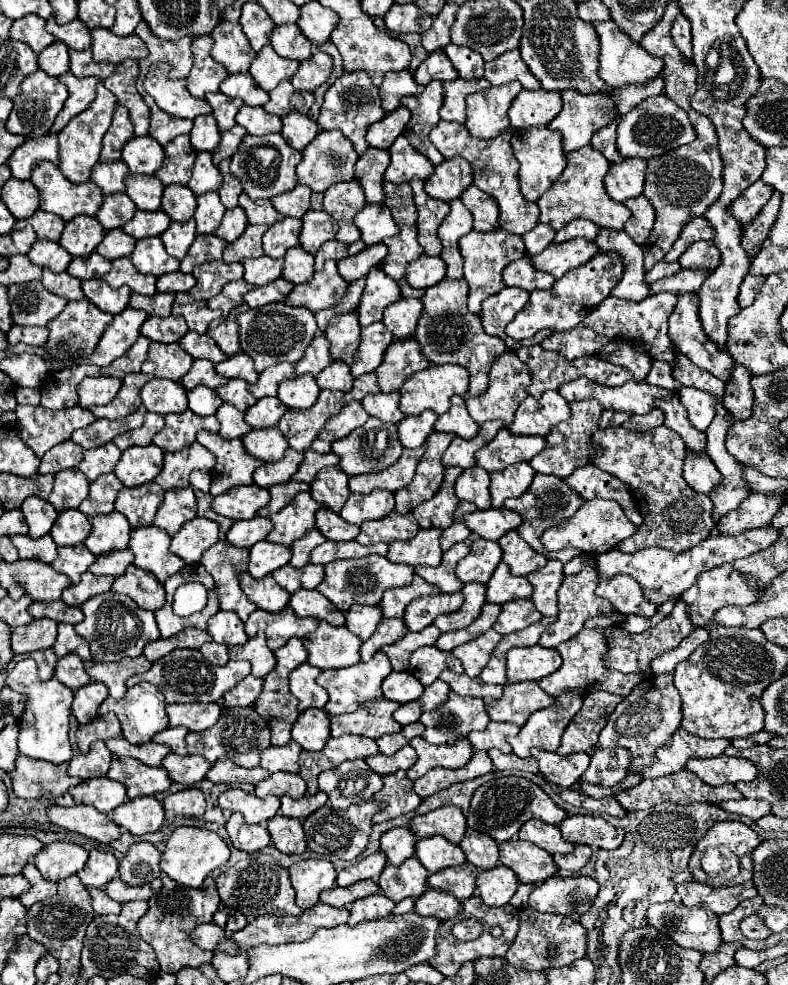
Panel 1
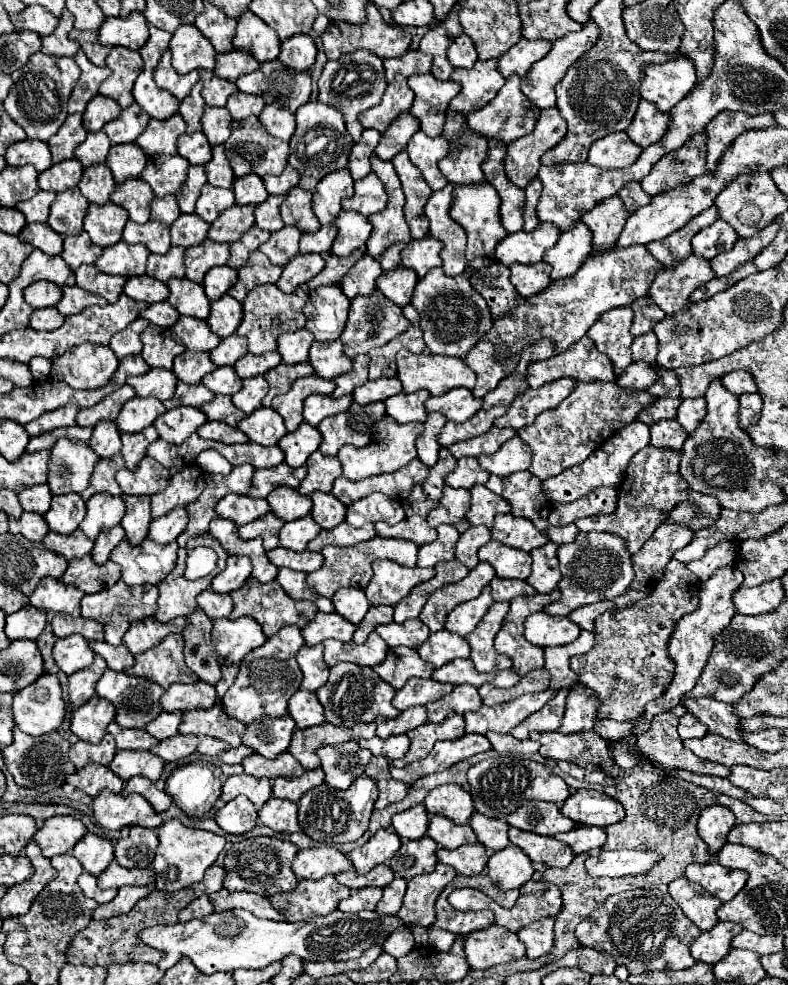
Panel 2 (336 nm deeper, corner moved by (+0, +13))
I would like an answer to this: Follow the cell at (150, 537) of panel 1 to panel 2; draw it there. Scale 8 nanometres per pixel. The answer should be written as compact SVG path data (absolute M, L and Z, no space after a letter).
M123 495L127 513L121 521L121 527L127 533L127 541L131 545L143 543L143 539L149 533L149 523L151 523L151 499L147 495L143 497L131 497Z

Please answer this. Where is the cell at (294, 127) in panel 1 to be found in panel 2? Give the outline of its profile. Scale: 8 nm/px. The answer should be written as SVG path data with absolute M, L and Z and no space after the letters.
M279 103L265 105L263 113L259 115L259 121L263 123L263 127L269 135L279 137L287 143L295 131L295 115L291 111L287 111L285 107L279 107Z

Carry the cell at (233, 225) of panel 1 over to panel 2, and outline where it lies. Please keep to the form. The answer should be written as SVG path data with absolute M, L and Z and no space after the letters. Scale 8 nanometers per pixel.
M207 183L201 191L201 197L197 199L195 213L201 219L205 219L207 223L213 223L221 215L221 211L225 211L233 205L235 205L235 195L231 189L217 189Z

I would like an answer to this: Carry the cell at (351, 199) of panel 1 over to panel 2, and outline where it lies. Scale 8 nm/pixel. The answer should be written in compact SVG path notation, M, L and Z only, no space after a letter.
M347 169L325 175L313 193L313 211L323 227L333 227L341 211L341 201L353 195L353 179Z

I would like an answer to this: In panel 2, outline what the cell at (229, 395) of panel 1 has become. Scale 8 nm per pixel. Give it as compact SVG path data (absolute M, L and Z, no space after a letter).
M217 367L215 371L207 373L201 383L209 387L213 393L223 395L235 395L241 389L241 377L233 367Z

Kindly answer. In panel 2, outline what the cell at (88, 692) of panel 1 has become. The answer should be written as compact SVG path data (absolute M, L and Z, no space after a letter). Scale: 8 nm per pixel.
M95 655L95 661L89 667L69 675L69 701L73 709L81 707L95 695L95 683L99 681L99 675L103 675L105 669L107 663L99 655Z

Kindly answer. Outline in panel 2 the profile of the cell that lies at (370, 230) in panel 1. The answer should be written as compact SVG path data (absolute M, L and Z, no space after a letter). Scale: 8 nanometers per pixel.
M369 173L365 179L355 181L355 195L351 199L343 199L343 209L357 211L365 217L371 213L383 211L387 205L387 193L383 191L383 183L379 183L379 177L375 173Z

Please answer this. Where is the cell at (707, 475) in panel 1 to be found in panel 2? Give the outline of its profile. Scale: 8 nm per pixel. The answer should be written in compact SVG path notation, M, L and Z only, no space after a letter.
M683 399L683 403L679 405L677 411L677 421L685 427L687 433L695 431L695 427L699 427L699 423L705 419L707 409L705 409L705 399Z

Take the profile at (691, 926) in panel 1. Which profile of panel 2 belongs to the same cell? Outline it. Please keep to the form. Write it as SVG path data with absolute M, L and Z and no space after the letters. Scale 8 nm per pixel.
M679 877L669 883L669 895L679 903L683 913L697 925L701 931L707 931L719 923L715 911L721 907L721 901L715 895L709 895L701 887L693 885L689 879Z

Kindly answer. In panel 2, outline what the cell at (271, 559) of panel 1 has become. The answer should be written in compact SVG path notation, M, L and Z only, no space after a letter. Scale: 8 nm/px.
M273 513L265 515L263 519L257 519L249 525L239 527L239 537L241 539L255 539L261 537L263 545L267 551L279 547L279 529L283 527L283 521L279 517L275 517Z

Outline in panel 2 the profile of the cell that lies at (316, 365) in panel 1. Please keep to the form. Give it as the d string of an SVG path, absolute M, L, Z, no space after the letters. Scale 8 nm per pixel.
M299 329L299 331L291 331L291 333L283 333L277 341L279 345L279 353L283 357L283 363L293 365L299 361L307 361L309 355L309 347L313 343L313 335L307 329Z

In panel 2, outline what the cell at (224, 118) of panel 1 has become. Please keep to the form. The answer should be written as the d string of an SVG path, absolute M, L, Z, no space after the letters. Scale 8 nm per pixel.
M199 71L199 77L203 83L203 99L209 107L225 107L227 97L237 93L235 83L215 77L211 71Z

